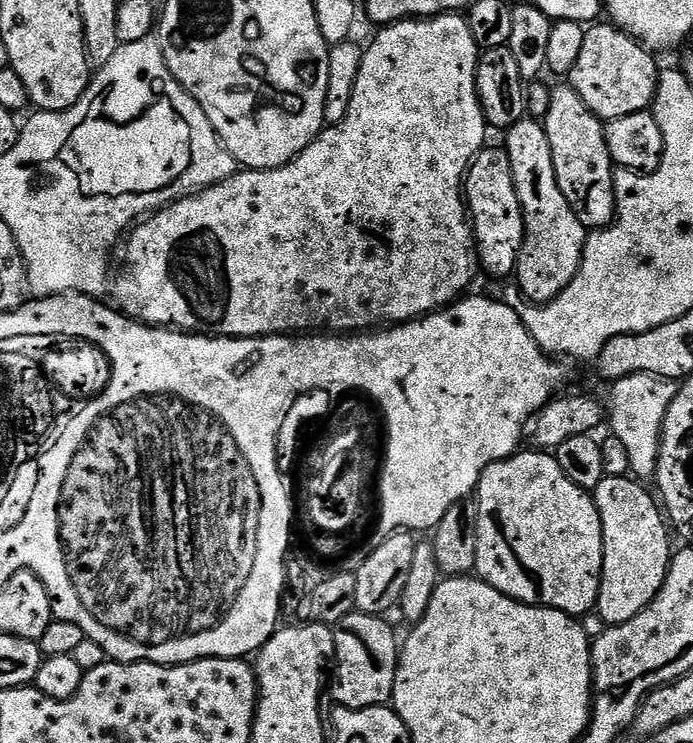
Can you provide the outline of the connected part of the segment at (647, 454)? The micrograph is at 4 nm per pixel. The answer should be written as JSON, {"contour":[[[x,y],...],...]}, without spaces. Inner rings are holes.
{"contour":[[[639,372],[615,381],[612,393],[606,399],[606,420],[612,428],[611,435],[622,438],[626,454],[630,454],[631,475],[636,478],[655,477],[656,463],[660,457],[660,438],[664,434],[666,410],[676,397],[677,381]]]}

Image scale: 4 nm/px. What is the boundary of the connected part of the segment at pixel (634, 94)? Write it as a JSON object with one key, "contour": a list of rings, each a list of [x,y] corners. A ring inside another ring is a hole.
{"contour":[[[596,22],[584,33],[582,51],[578,63],[570,74],[574,90],[586,102],[586,106],[601,121],[626,118],[626,114],[638,114],[651,109],[656,99],[656,86],[660,83],[661,69],[656,68],[657,57],[640,41],[628,36],[611,22]]]}

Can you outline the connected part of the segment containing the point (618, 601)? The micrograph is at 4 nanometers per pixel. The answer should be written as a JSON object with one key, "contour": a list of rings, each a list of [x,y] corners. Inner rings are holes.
{"contour":[[[605,476],[604,480],[594,490],[596,509],[602,522],[602,538],[604,539],[604,557],[602,558],[602,578],[596,599],[595,611],[600,613],[605,625],[611,626],[630,622],[634,614],[638,614],[662,590],[666,582],[668,566],[672,563],[674,547],[668,541],[669,525],[665,513],[652,496],[643,488],[639,479],[627,476]]]}

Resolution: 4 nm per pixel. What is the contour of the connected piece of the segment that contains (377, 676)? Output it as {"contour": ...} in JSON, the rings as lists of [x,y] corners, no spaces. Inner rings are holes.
{"contour":[[[354,610],[346,614],[332,628],[336,655],[336,685],[332,696],[341,708],[379,708],[392,698],[396,662],[398,659],[398,636],[387,624],[384,616],[375,616]]]}

